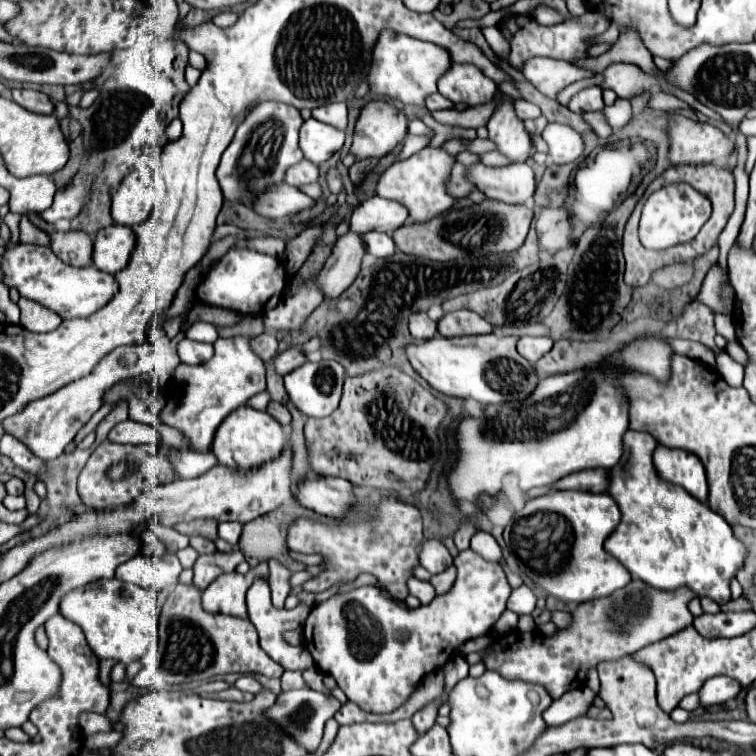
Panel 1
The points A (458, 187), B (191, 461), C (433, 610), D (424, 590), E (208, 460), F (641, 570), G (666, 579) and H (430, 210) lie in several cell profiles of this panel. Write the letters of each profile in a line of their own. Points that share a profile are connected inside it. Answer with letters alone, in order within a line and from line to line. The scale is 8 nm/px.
A
B E
C
D
F G
H

